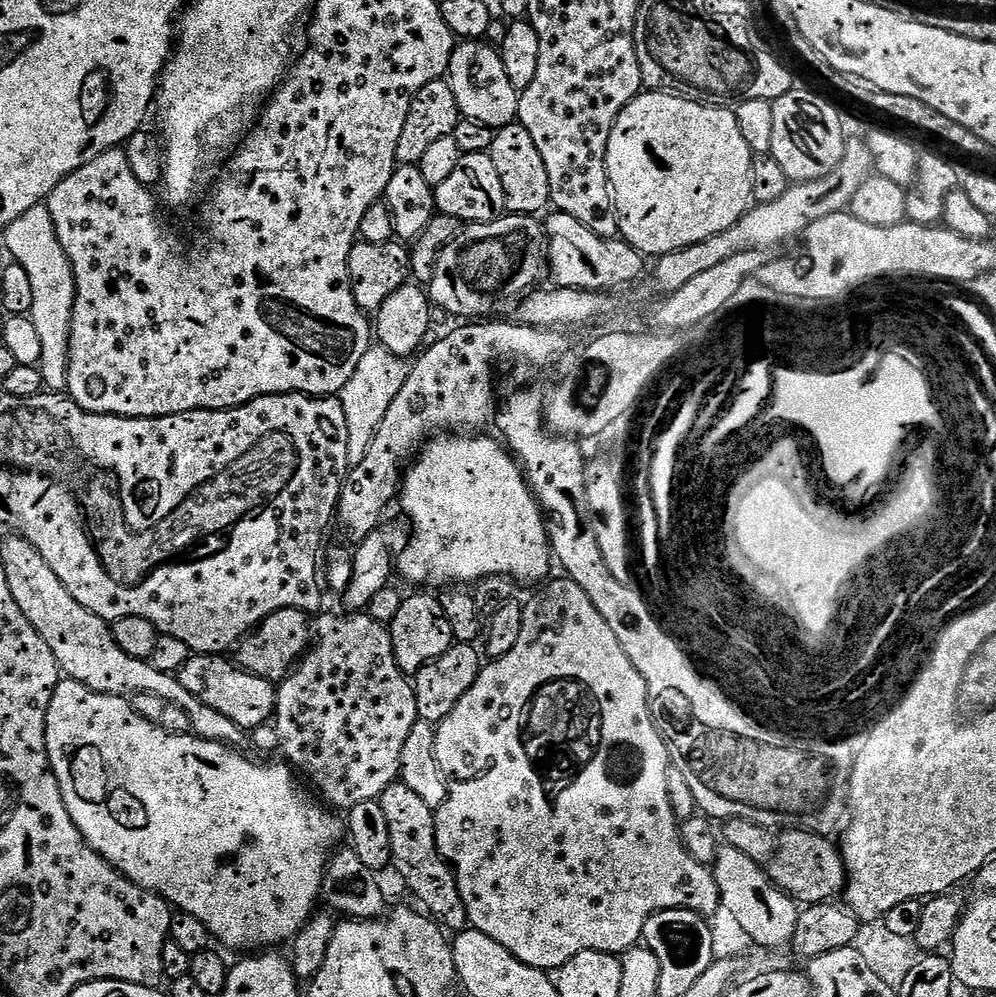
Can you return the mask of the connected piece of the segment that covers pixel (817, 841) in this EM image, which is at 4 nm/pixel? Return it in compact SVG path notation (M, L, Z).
M784 830L774 844L772 859L766 865L770 879L801 905L823 904L845 891L846 873L839 847L827 836L813 832Z

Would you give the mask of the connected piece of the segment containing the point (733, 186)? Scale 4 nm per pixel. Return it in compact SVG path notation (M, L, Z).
M667 90L641 91L640 95L635 96L622 110L622 114L618 114L610 130L610 142L606 150L608 185L612 187L612 199L616 201L616 214L620 217L620 236L630 247L638 250L641 256L659 258L674 250L694 246L694 242L706 242L706 238L714 238L714 234L722 234L722 230L730 230L730 226L734 226L734 222L741 220L754 204L752 198L753 159L754 154L750 146L746 146L746 138L742 138L742 130L738 130L738 118L731 107L701 102L699 99L673 94Z

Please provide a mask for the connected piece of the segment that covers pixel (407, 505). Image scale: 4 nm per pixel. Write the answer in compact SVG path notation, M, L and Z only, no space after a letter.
M441 434L429 440L420 449L414 463L405 471L402 477L402 483L398 489L398 505L400 504L401 510L408 515L408 520L412 523L412 541L409 542L408 549L401 556L399 553L398 572L399 575L401 572L410 583L420 584L416 586L424 586L427 580L432 584L444 584L440 586L472 586L479 581L493 578L511 578L516 582L525 580L528 584L537 583L536 585L539 585L549 579L548 571L554 568L552 543L548 540L548 525L540 501L532 492L532 487L528 484L515 455L499 439L496 439L497 441L491 440L490 437L484 435L488 434Z

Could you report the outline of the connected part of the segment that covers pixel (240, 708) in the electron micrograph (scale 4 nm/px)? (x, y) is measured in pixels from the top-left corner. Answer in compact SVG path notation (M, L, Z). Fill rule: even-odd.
M193 654L186 662L186 666L182 666L178 675L182 686L186 686L186 690L190 690L194 698L206 702L206 706L218 710L218 714L230 718L230 722L234 722L242 729L260 728L267 720L269 723L275 717L277 685L266 678L250 674L227 655Z

